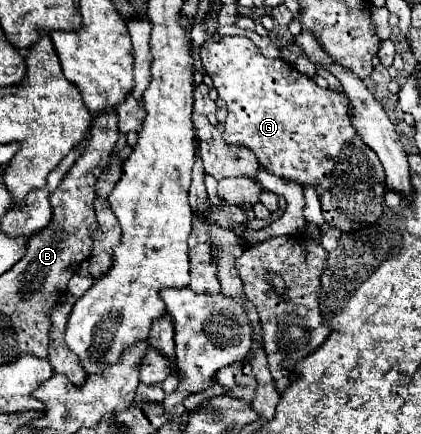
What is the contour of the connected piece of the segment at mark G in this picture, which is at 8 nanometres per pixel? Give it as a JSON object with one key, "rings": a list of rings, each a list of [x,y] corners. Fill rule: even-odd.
{"rings":[[[227,35],[221,41],[207,39],[199,47],[199,55],[205,73],[213,79],[219,99],[227,103],[223,131],[225,141],[233,145],[249,145],[249,149],[257,153],[257,159],[271,175],[297,181],[305,187],[315,187],[321,199],[325,221],[341,231],[361,229],[365,223],[371,225],[381,219],[385,175],[377,155],[361,141],[361,137],[357,137],[357,133],[353,133],[353,125],[349,125],[349,101],[345,101],[343,93],[317,87],[313,79],[301,75],[283,59],[263,57],[257,45],[253,45],[253,41],[247,37]]]}

